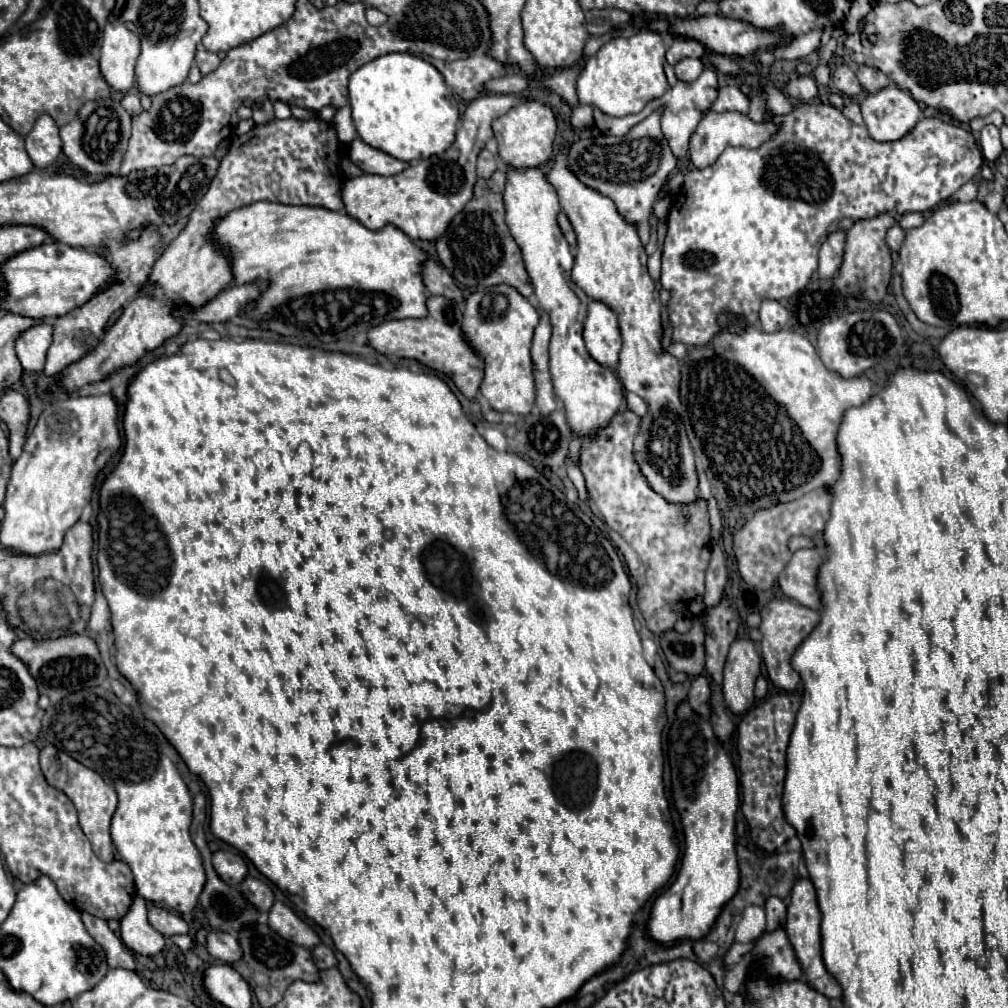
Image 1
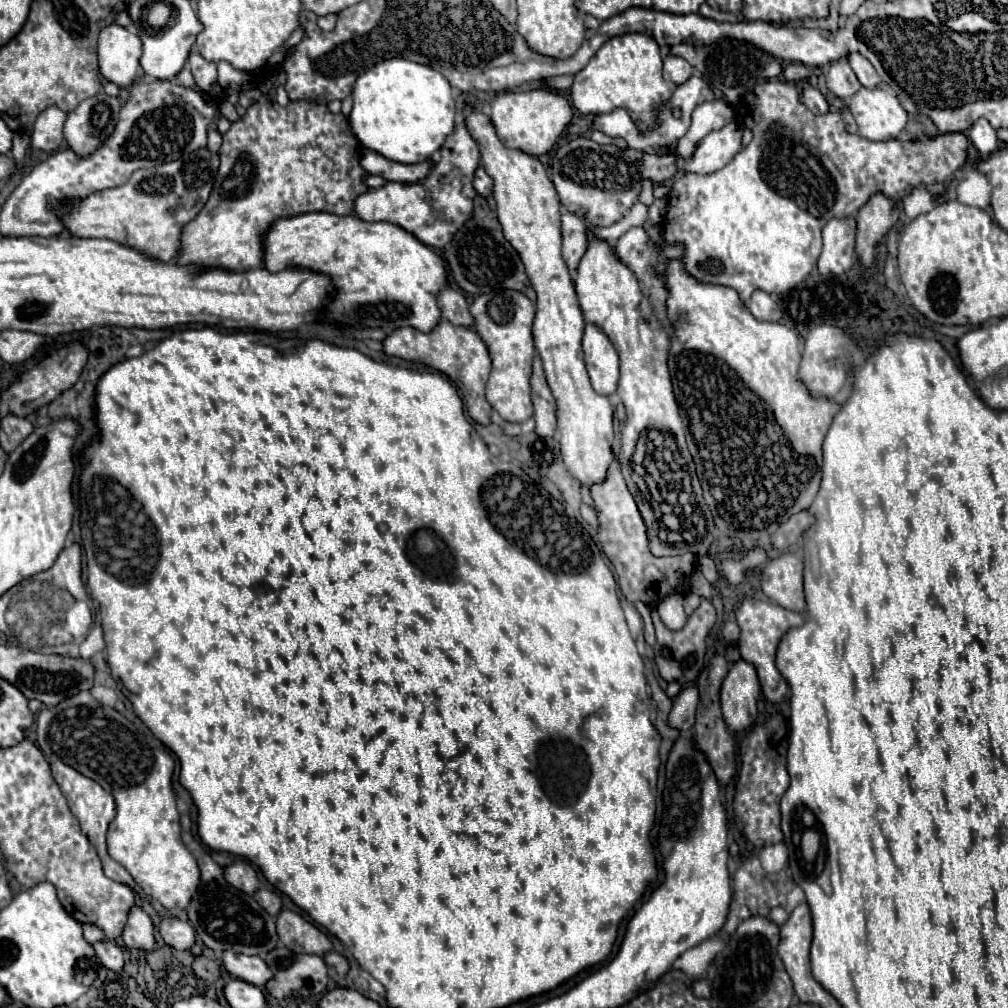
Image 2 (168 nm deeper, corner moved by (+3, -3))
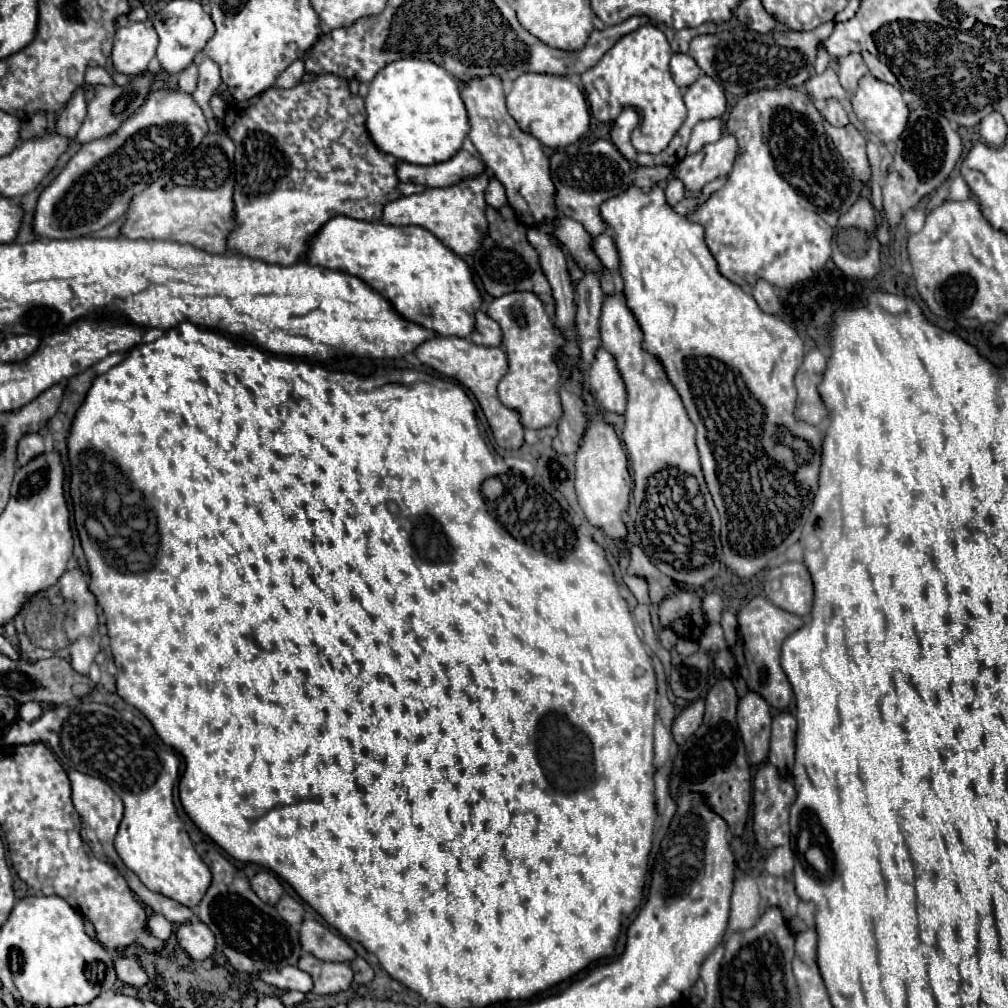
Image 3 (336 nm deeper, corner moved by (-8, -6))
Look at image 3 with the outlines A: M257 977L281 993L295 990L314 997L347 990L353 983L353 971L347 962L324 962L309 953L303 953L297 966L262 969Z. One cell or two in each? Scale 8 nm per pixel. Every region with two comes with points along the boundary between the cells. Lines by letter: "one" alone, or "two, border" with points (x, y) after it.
A: two, border (297, 965), (311, 979), (310, 994)

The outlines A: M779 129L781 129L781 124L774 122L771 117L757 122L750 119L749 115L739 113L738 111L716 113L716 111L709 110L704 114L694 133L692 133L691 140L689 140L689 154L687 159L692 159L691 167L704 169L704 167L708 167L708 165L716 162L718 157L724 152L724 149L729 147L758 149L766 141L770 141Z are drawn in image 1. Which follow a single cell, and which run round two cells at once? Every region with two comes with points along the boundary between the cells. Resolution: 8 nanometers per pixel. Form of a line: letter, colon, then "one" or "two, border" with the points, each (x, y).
A: one

